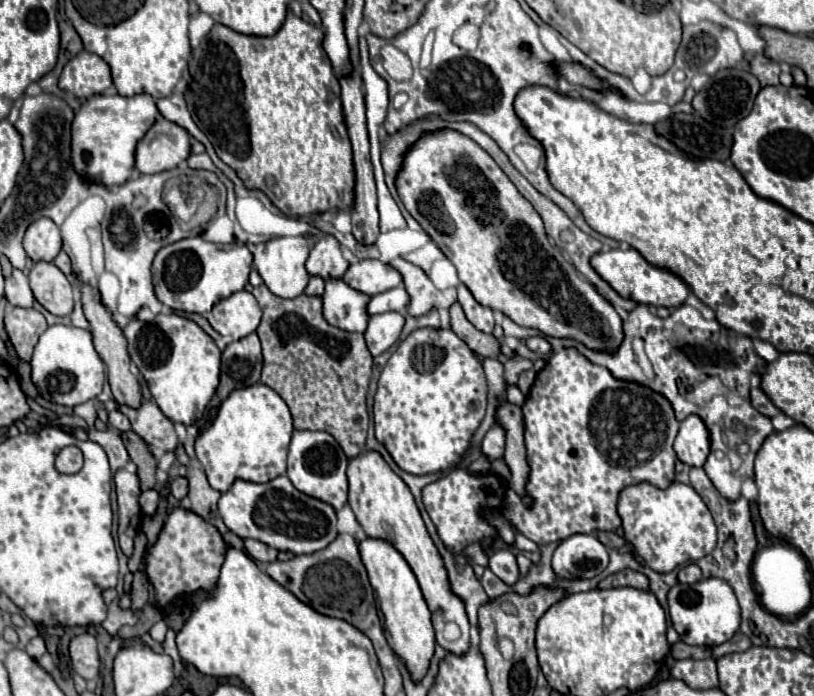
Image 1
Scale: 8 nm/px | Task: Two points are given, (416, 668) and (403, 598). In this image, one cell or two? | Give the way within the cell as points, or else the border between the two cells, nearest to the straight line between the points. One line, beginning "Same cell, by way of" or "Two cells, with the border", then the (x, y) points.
Same cell, by way of (417, 662)

